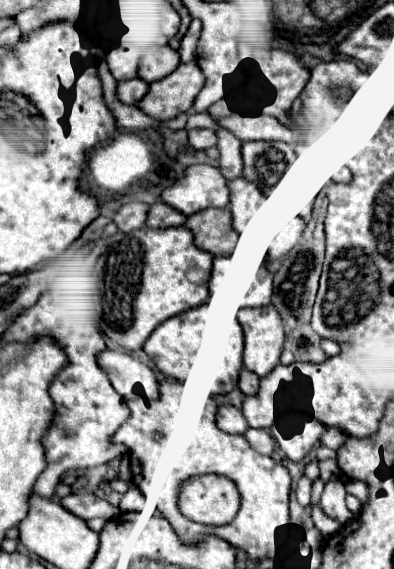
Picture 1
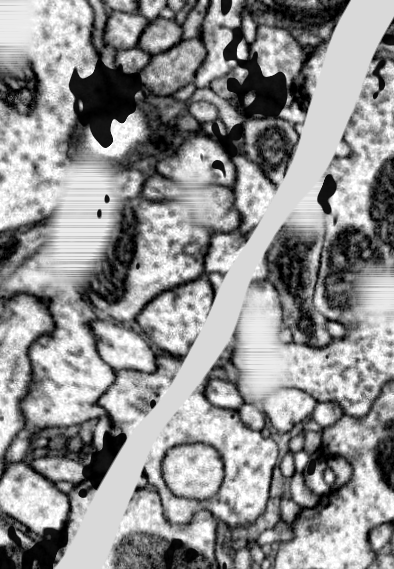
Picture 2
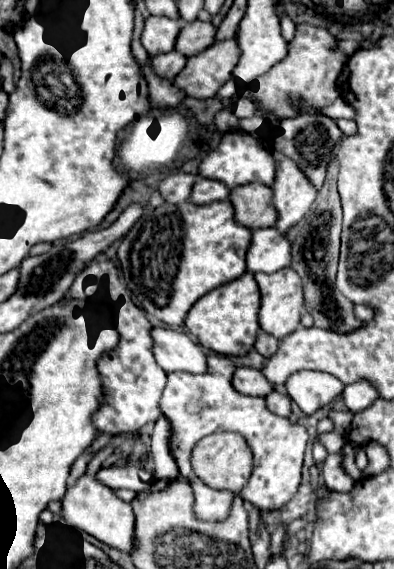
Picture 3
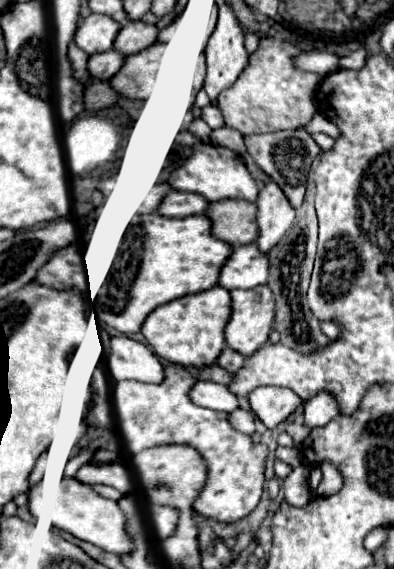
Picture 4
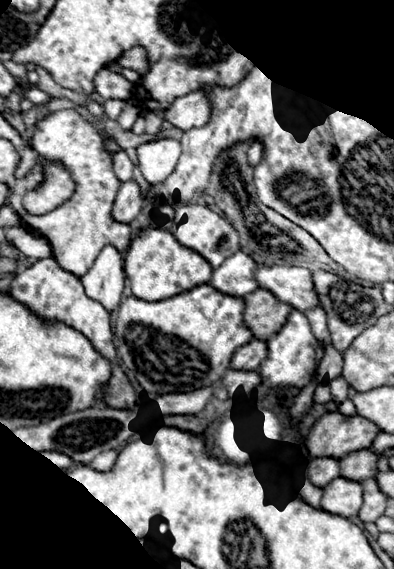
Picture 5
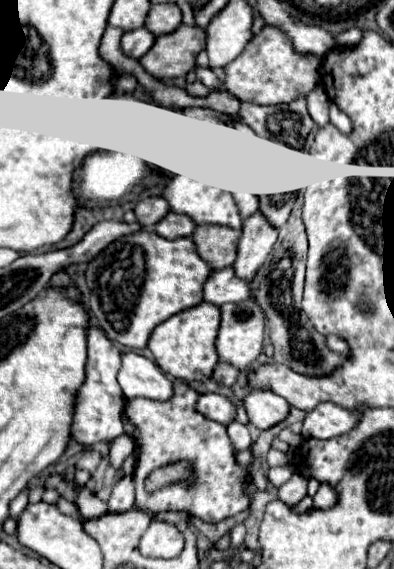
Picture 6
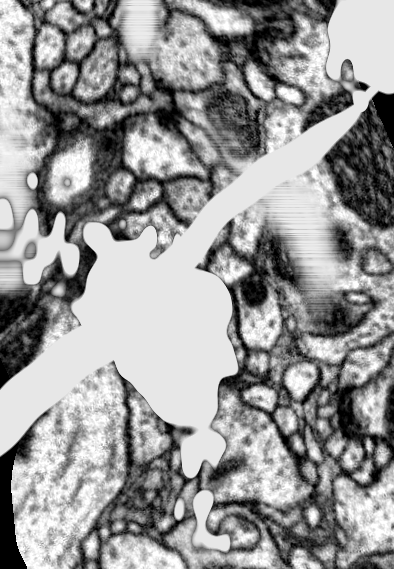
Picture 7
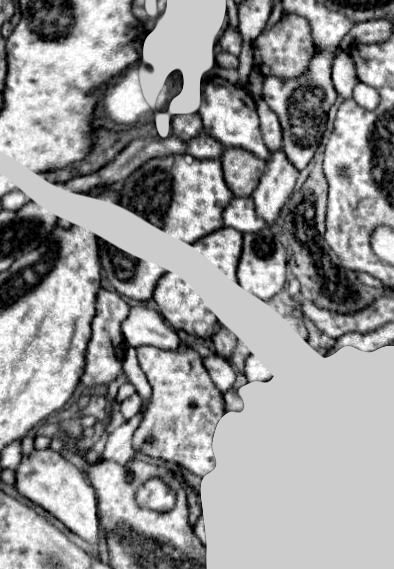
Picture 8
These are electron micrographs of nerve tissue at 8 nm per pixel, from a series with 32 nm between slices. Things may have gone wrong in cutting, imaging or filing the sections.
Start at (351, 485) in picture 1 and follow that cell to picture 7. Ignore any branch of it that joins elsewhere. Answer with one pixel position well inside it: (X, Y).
(385, 452)

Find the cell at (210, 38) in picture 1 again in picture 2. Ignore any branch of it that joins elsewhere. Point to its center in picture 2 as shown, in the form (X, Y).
(223, 35)

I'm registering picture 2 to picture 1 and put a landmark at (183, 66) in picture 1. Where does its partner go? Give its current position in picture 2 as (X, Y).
(188, 40)

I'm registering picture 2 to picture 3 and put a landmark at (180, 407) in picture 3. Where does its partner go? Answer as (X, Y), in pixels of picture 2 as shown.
(129, 405)

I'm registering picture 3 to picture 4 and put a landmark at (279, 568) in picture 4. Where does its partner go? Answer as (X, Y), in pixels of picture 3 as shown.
(322, 550)

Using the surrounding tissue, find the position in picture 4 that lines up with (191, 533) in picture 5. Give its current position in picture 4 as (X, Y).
(10, 120)

